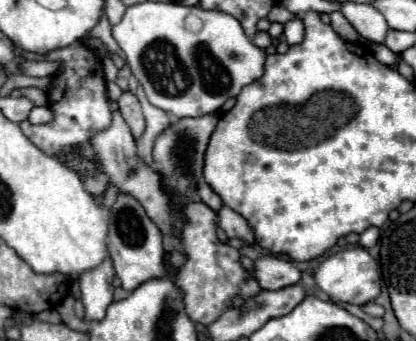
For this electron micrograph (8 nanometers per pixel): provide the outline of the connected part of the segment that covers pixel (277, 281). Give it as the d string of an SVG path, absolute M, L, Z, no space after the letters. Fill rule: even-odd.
M260 256L254 260L254 276L264 290L280 290L284 286L292 286L300 280L300 270L282 258L276 256Z

